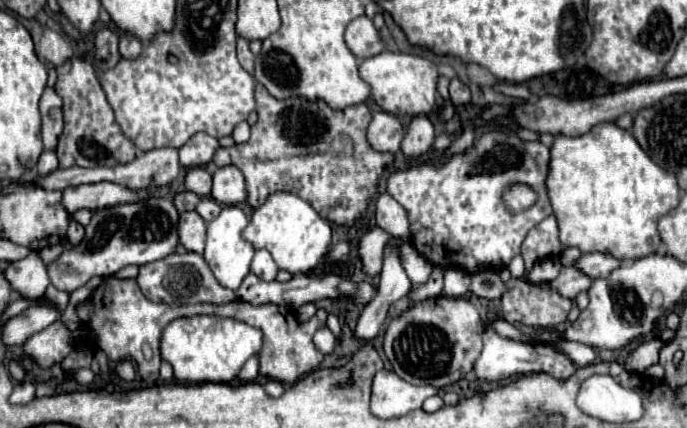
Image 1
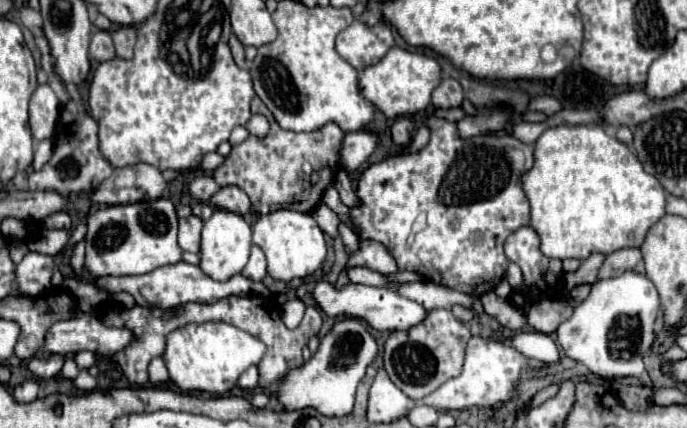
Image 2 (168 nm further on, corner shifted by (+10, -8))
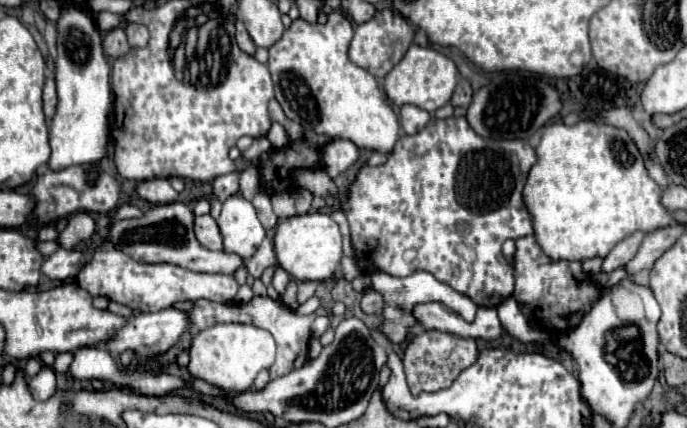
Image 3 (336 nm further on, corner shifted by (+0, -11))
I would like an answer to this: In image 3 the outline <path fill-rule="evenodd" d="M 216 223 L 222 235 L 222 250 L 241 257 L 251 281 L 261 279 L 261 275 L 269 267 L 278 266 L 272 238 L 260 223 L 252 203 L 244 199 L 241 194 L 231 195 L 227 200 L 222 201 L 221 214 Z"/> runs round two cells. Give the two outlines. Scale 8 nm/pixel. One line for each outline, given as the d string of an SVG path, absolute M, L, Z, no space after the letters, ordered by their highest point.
M241 194L231 195L222 201L221 214L216 223L222 235L222 250L241 257L244 262L251 259L256 248L268 236L252 203Z
M267 236L264 241L261 242L259 248L256 248L256 252L244 262L244 266L248 271L248 276L251 281L255 282L261 279L266 269L269 267L278 266L274 251L274 243L270 236Z

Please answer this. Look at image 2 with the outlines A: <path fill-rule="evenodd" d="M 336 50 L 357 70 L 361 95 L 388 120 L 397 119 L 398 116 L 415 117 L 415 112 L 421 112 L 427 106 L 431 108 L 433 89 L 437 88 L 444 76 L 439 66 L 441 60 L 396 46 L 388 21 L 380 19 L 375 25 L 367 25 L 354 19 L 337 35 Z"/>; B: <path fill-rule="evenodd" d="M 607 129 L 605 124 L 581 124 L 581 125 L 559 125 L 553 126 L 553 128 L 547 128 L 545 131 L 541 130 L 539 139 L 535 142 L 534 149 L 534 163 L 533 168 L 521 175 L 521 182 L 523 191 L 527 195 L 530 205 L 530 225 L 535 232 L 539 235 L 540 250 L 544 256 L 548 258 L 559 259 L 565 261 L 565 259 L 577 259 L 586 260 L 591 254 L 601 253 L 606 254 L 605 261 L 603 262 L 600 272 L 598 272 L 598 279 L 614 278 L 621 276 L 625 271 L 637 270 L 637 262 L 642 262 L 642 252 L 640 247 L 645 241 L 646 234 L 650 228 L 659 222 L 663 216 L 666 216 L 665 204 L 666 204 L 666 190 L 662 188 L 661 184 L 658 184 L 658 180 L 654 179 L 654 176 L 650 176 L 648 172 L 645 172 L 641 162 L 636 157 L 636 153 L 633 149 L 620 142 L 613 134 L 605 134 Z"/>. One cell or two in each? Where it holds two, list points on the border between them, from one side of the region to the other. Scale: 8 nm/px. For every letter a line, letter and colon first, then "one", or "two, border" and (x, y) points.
A: two, border (395, 46), (393, 45), (380, 59), (358, 73)
B: two, border (639, 247), (623, 247), (606, 255)

